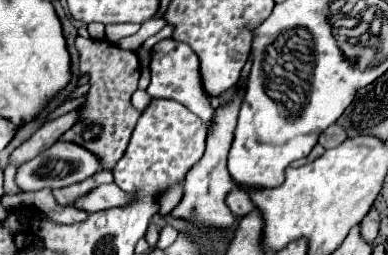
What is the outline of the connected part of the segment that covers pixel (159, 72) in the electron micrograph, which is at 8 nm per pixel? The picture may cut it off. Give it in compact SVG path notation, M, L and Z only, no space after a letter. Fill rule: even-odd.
M173 37L161 39L153 49L151 49L151 83L147 87L147 93L155 99L173 99L179 101L181 105L189 107L203 123L211 125L215 117L215 109L211 107L211 101L207 95L203 95L203 87L199 87L199 59L191 51L187 43L175 41Z

